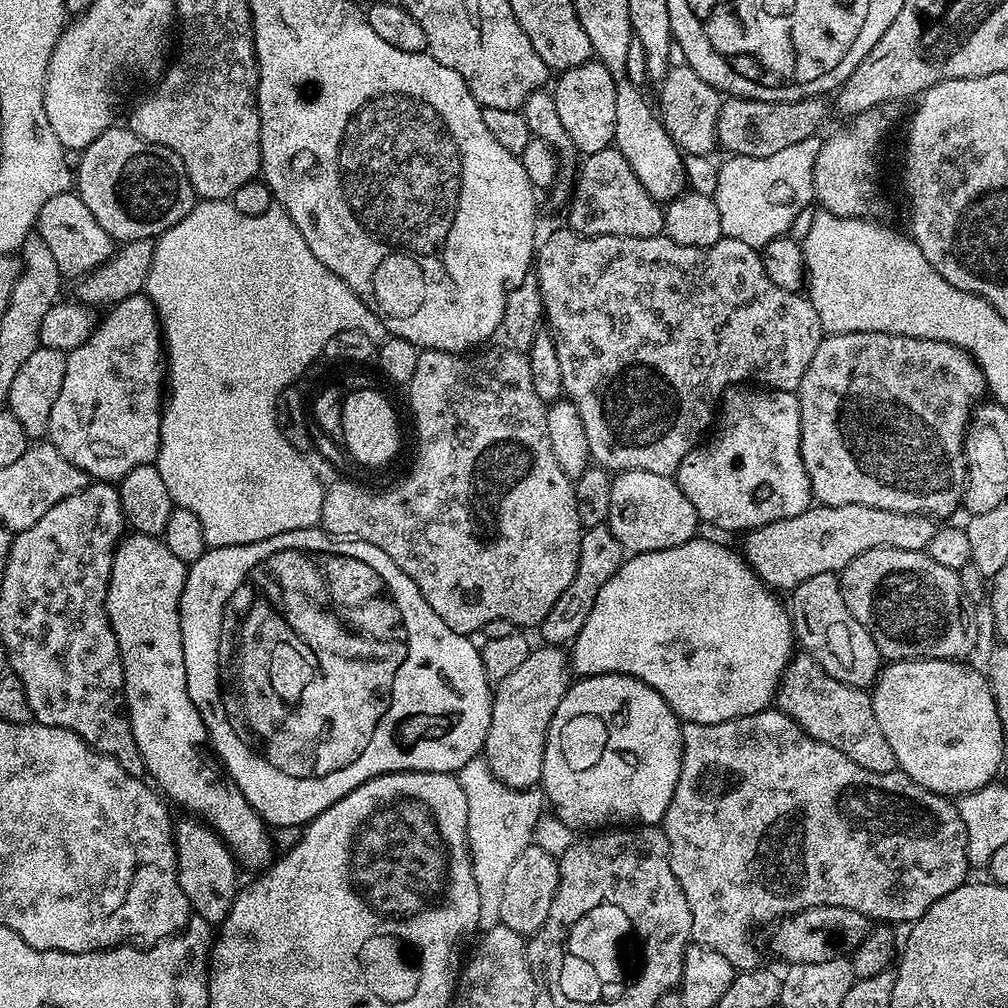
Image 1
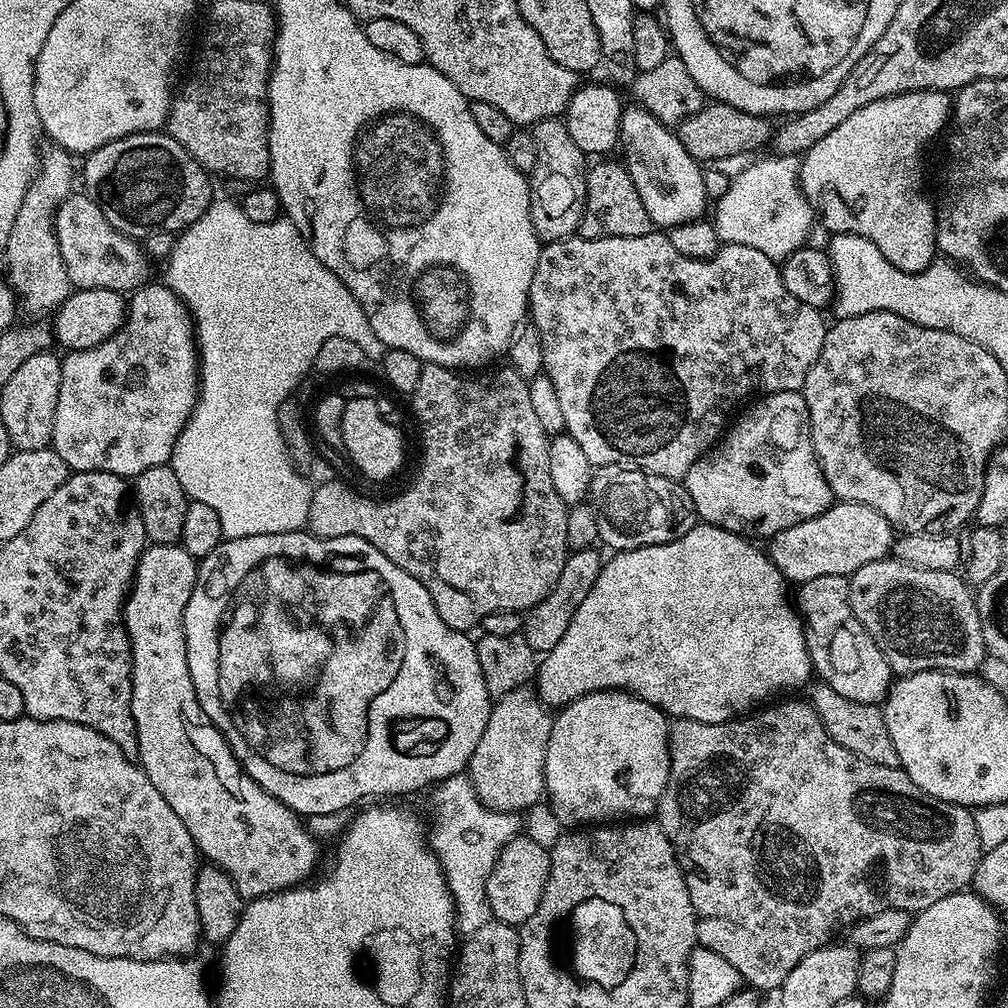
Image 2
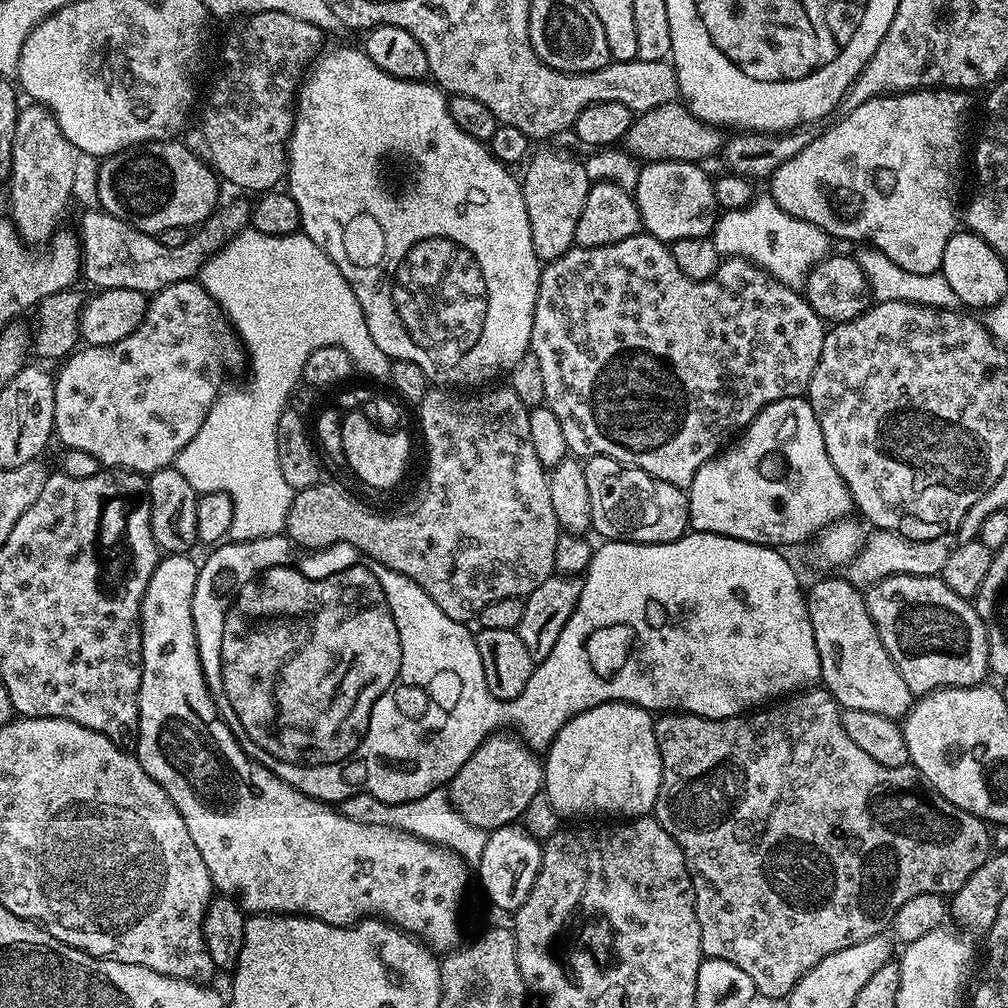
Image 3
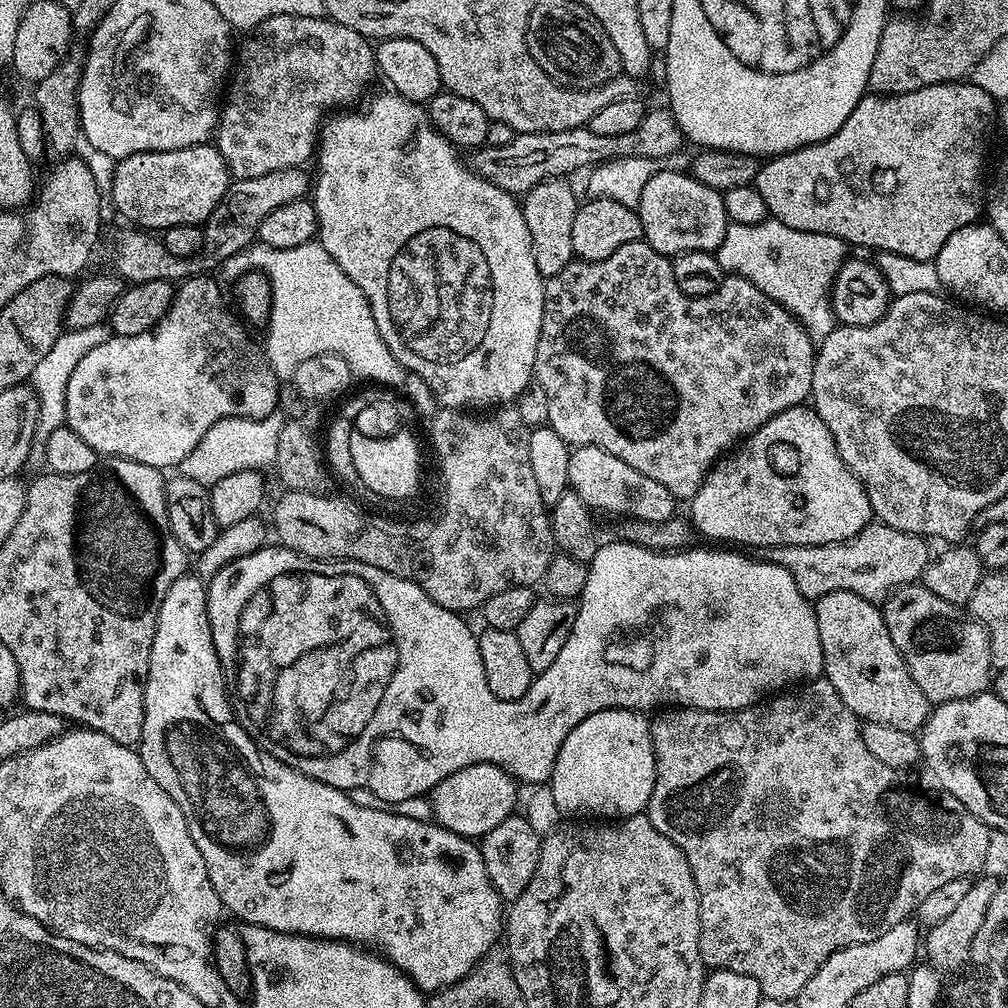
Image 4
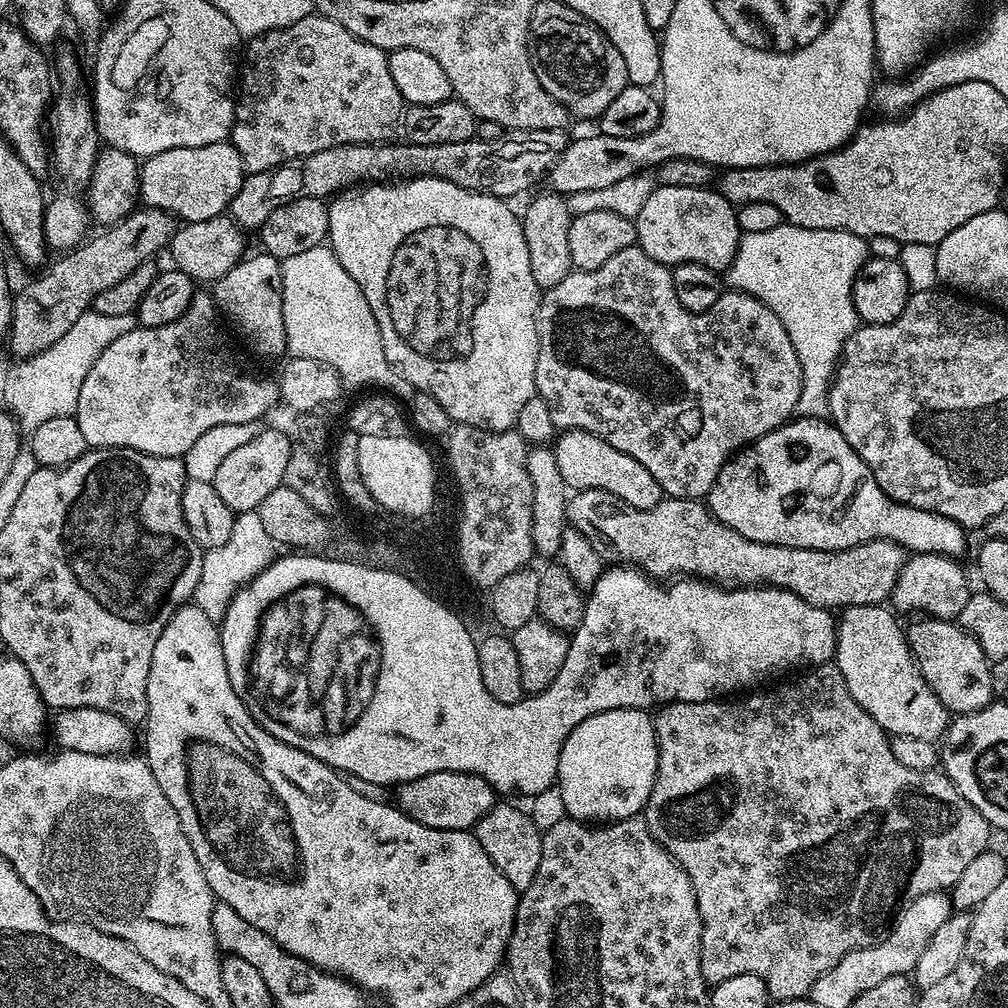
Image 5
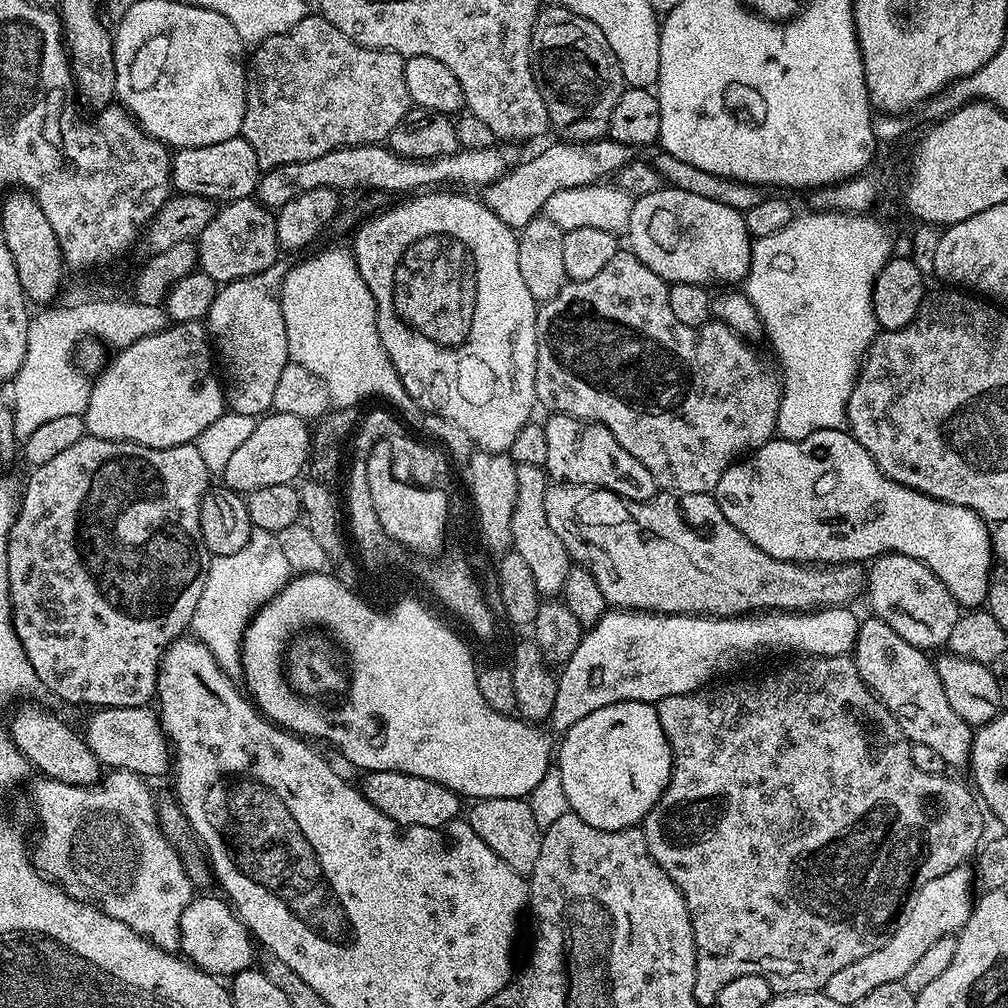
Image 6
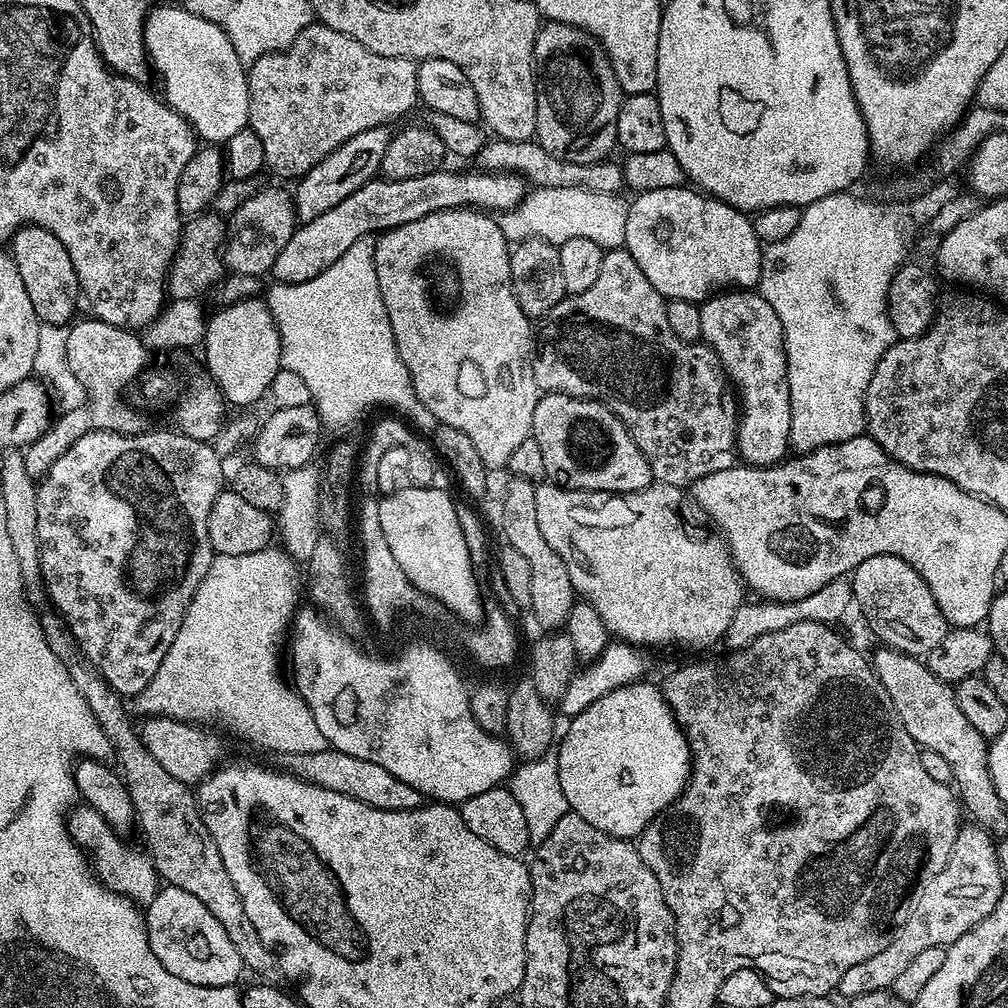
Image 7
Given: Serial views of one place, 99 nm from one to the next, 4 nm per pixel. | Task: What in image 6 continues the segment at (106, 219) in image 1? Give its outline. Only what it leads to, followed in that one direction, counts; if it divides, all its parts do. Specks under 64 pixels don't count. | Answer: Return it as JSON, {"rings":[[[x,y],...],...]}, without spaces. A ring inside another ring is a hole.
{"rings":[[[241,135],[226,138],[226,142],[214,142],[214,146],[181,148],[172,158],[173,189],[186,196],[205,196],[213,202],[249,199],[255,193],[261,175],[258,154],[254,154],[254,146]]]}

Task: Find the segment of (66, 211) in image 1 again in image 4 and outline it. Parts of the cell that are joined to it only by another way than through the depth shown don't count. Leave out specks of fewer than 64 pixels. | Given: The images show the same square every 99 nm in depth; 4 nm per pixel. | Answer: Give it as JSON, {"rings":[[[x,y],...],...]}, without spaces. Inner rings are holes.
{"rings":[[[303,167],[276,170],[274,174],[262,174],[262,178],[233,179],[229,183],[222,202],[208,215],[202,225],[200,251],[195,256],[179,256],[166,250],[163,239],[154,237],[144,230],[128,230],[120,232],[113,242],[114,256],[112,264],[115,275],[121,276],[129,285],[142,282],[162,282],[170,280],[183,282],[190,276],[211,273],[211,268],[219,269],[225,260],[234,254],[251,248],[260,235],[260,227],[266,218],[278,210],[278,206],[286,206],[286,202],[303,200],[310,192],[310,176],[304,173]]]}

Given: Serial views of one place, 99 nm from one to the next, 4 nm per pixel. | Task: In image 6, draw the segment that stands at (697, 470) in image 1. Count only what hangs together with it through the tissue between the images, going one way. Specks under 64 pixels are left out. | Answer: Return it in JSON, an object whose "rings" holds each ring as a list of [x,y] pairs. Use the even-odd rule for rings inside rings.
{"rings":[[[844,428],[818,430],[801,440],[782,440],[779,438],[767,440],[762,447],[749,451],[747,455],[724,471],[718,486],[714,489],[714,499],[726,519],[738,530],[742,530],[742,534],[746,538],[750,538],[750,542],[754,546],[758,546],[758,550],[762,550],[779,560],[792,560],[796,564],[855,564],[857,562],[871,562],[886,552],[897,552],[903,556],[921,560],[944,583],[946,590],[950,590],[950,594],[960,603],[961,609],[979,609],[988,599],[988,577],[994,571],[994,553],[990,528],[985,520],[977,512],[966,506],[954,506],[950,502],[935,500],[910,486],[902,486],[898,482],[894,482],[877,466],[874,458],[870,458],[868,451],[852,437],[852,433]]]}

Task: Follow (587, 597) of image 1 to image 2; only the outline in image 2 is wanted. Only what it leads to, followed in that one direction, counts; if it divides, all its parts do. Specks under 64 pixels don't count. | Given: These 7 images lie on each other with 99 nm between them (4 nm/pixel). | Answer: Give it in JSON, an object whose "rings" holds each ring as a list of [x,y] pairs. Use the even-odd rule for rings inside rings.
{"rings":[[[595,547],[577,552],[569,551],[566,562],[562,566],[562,574],[558,574],[558,582],[554,582],[554,586],[546,594],[546,598],[542,598],[542,602],[528,609],[524,616],[522,634],[536,653],[551,654],[554,646],[562,642],[562,634],[566,634],[566,626],[570,626],[570,618],[574,618],[574,610],[578,610],[586,594],[590,594],[590,586],[598,582],[602,556],[599,556],[596,551]]]}

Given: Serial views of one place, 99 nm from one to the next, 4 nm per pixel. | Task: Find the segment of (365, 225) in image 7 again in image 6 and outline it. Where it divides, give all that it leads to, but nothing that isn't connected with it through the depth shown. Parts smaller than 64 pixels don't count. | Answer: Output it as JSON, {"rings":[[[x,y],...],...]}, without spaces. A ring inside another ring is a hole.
{"rings":[[[608,138],[591,140],[585,144],[556,143],[560,144],[552,144],[549,148],[542,149],[537,156],[532,156],[521,164],[513,163],[502,178],[483,189],[484,205],[494,214],[498,214],[498,218],[502,218],[506,226],[514,230],[524,228],[526,222],[543,213],[546,202],[558,190],[607,181],[615,177],[617,170],[629,162],[628,145],[613,143]]]}

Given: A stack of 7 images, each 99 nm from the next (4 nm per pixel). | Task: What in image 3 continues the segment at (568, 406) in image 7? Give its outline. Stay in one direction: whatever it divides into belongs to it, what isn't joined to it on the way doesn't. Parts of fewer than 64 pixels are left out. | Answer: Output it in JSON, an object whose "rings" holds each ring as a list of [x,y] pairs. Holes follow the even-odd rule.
{"rings":[[[589,456],[583,461],[586,470],[586,482],[590,489],[590,506],[592,507],[593,533],[604,536],[605,541],[629,540],[635,544],[669,544],[680,539],[689,531],[688,494],[687,491],[670,482],[656,480],[641,468],[629,468],[614,458]]]}

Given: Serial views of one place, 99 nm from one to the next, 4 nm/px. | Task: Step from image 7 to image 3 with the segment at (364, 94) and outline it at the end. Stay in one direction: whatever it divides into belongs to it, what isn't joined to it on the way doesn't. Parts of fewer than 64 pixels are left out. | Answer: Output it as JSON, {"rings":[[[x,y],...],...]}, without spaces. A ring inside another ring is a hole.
{"rings":[[[253,12],[233,24],[236,25],[229,30],[228,37],[224,40],[224,65],[220,68],[220,77],[217,78],[216,85],[213,86],[212,93],[208,96],[208,105],[204,108],[204,140],[208,143],[209,153],[207,152],[207,155],[210,157],[211,167],[225,181],[228,179],[230,183],[237,184],[238,187],[245,188],[248,192],[263,194],[273,191],[279,185],[276,183],[279,180],[281,183],[288,175],[288,139],[296,121],[298,85],[309,65],[315,61],[317,56],[321,55],[322,49],[325,47],[326,32],[325,29],[314,26],[310,22],[302,22],[302,18],[294,18],[294,14],[282,14],[281,12]]]}

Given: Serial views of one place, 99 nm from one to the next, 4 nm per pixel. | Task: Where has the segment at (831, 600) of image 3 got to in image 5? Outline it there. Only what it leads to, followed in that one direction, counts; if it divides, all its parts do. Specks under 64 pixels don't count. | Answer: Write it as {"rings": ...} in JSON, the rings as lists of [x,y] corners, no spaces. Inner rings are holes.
{"rings":[[[863,604],[845,608],[836,625],[834,663],[842,674],[854,702],[882,726],[889,737],[926,738],[933,742],[944,739],[950,713],[922,678],[905,629],[900,628],[897,613],[884,604]]]}

